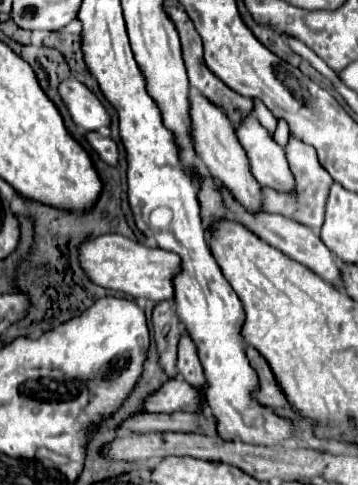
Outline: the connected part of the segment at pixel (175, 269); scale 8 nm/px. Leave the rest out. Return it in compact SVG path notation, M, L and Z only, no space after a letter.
M120 234L98 236L80 248L80 260L86 274L104 288L118 290L130 298L148 298L154 302L174 298L174 280L182 272L182 258L162 248L150 248Z

